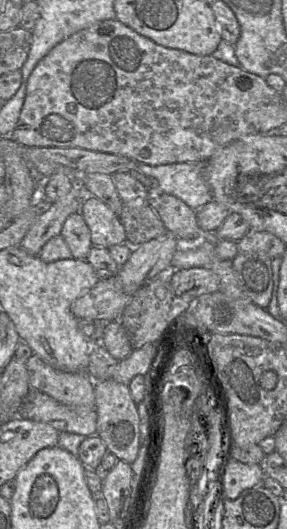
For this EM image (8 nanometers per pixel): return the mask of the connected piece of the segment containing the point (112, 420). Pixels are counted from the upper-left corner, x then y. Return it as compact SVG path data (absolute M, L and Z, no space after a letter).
M113 379L95 382L95 410L97 412L97 434L106 444L107 451L128 464L138 456L140 448L140 419L129 385Z

